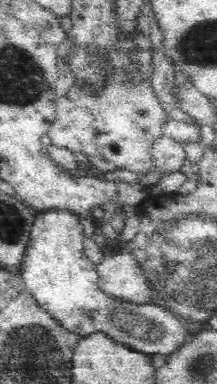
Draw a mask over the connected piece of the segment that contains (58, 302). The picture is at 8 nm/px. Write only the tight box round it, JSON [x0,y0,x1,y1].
[17,210,185,356]

